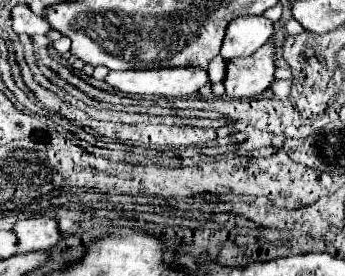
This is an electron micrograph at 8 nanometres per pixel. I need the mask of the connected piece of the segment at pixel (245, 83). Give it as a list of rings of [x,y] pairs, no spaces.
[[[271,37],[251,57],[227,61],[225,91],[231,99],[253,99],[263,95],[275,81],[277,43]]]

